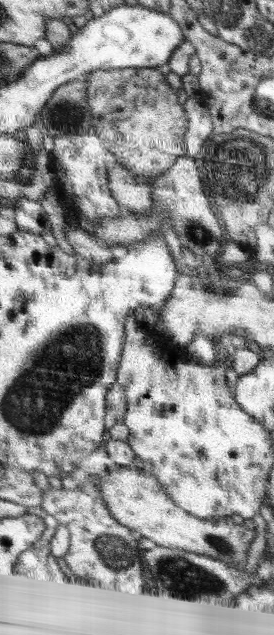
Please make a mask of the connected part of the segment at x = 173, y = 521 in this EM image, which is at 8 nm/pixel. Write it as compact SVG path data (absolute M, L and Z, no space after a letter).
M138 464L130 467L118 465L110 471L93 476L98 484L101 498L110 514L124 526L128 526L144 538L153 540L157 545L180 548L194 553L206 554L220 561L244 570L248 551L255 530L248 530L243 524L238 525L228 518L198 518L170 499L165 487L158 482L154 475L144 472Z

